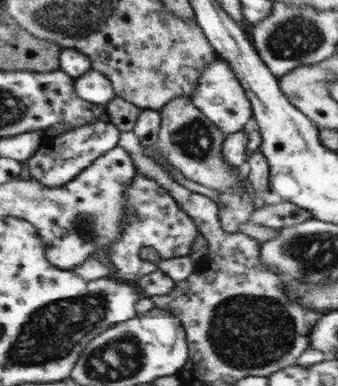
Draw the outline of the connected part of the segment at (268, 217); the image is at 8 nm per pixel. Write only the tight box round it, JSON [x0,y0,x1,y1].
[249,199,314,229]

